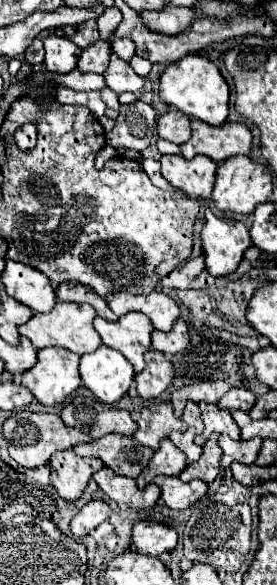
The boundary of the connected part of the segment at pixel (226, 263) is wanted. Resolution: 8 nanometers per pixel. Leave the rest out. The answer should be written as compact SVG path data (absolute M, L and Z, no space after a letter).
M212 212L206 214L200 240L206 258L206 270L212 276L232 274L238 268L244 250L252 244L244 222L234 218L216 218Z

